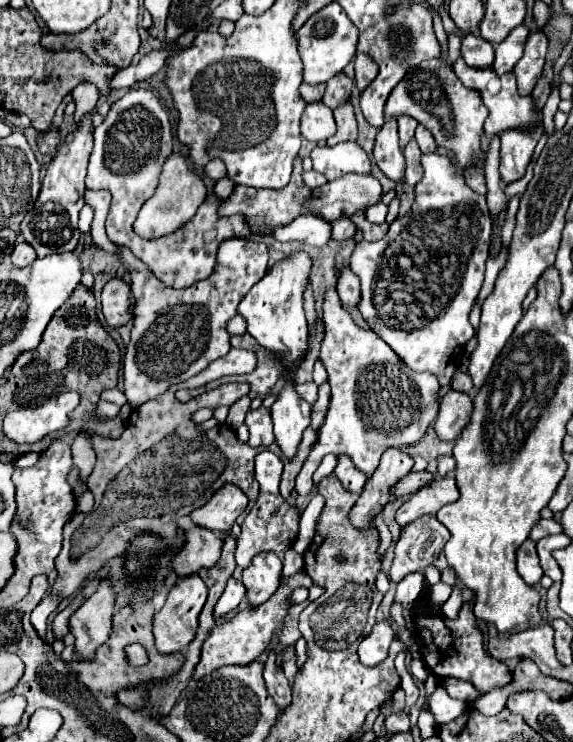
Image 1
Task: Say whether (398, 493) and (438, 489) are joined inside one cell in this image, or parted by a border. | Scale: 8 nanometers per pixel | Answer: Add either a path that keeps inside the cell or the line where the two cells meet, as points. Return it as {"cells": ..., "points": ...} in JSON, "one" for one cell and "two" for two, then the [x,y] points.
{"cells":"two","points":[[402,501],[406,499],[406,497],[412,496],[415,492],[417,492],[417,490],[420,490],[423,486],[430,484],[435,478]]}

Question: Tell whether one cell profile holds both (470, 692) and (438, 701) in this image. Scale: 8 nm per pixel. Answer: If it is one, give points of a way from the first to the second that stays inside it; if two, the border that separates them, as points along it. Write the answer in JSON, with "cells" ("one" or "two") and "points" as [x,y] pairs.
{"cells":"two","points":[[439,684],[442,685],[442,687],[447,691],[447,694],[451,698],[462,700],[463,702],[468,703]]}

